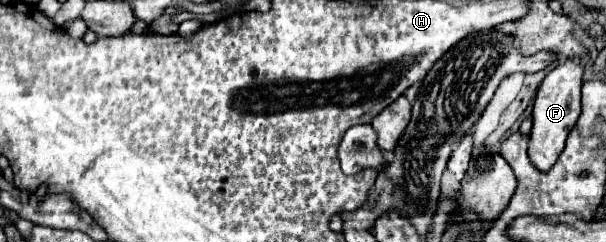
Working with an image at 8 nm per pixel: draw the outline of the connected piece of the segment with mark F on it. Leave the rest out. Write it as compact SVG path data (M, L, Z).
M568 57L568 61L558 65L556 69L552 69L546 75L546 79L542 81L542 85L538 87L536 103L534 103L534 111L532 111L534 125L530 131L528 155L530 155L532 165L536 165L536 169L540 169L540 171L548 171L556 163L556 159L560 157L560 153L564 149L570 129L576 125L576 121L580 117L582 73L584 73L584 65L580 61L574 61Z

